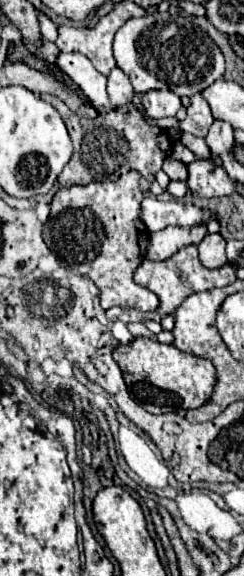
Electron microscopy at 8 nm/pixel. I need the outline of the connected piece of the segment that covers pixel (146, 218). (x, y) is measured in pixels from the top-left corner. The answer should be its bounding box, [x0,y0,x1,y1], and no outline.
[141,196,217,232]

